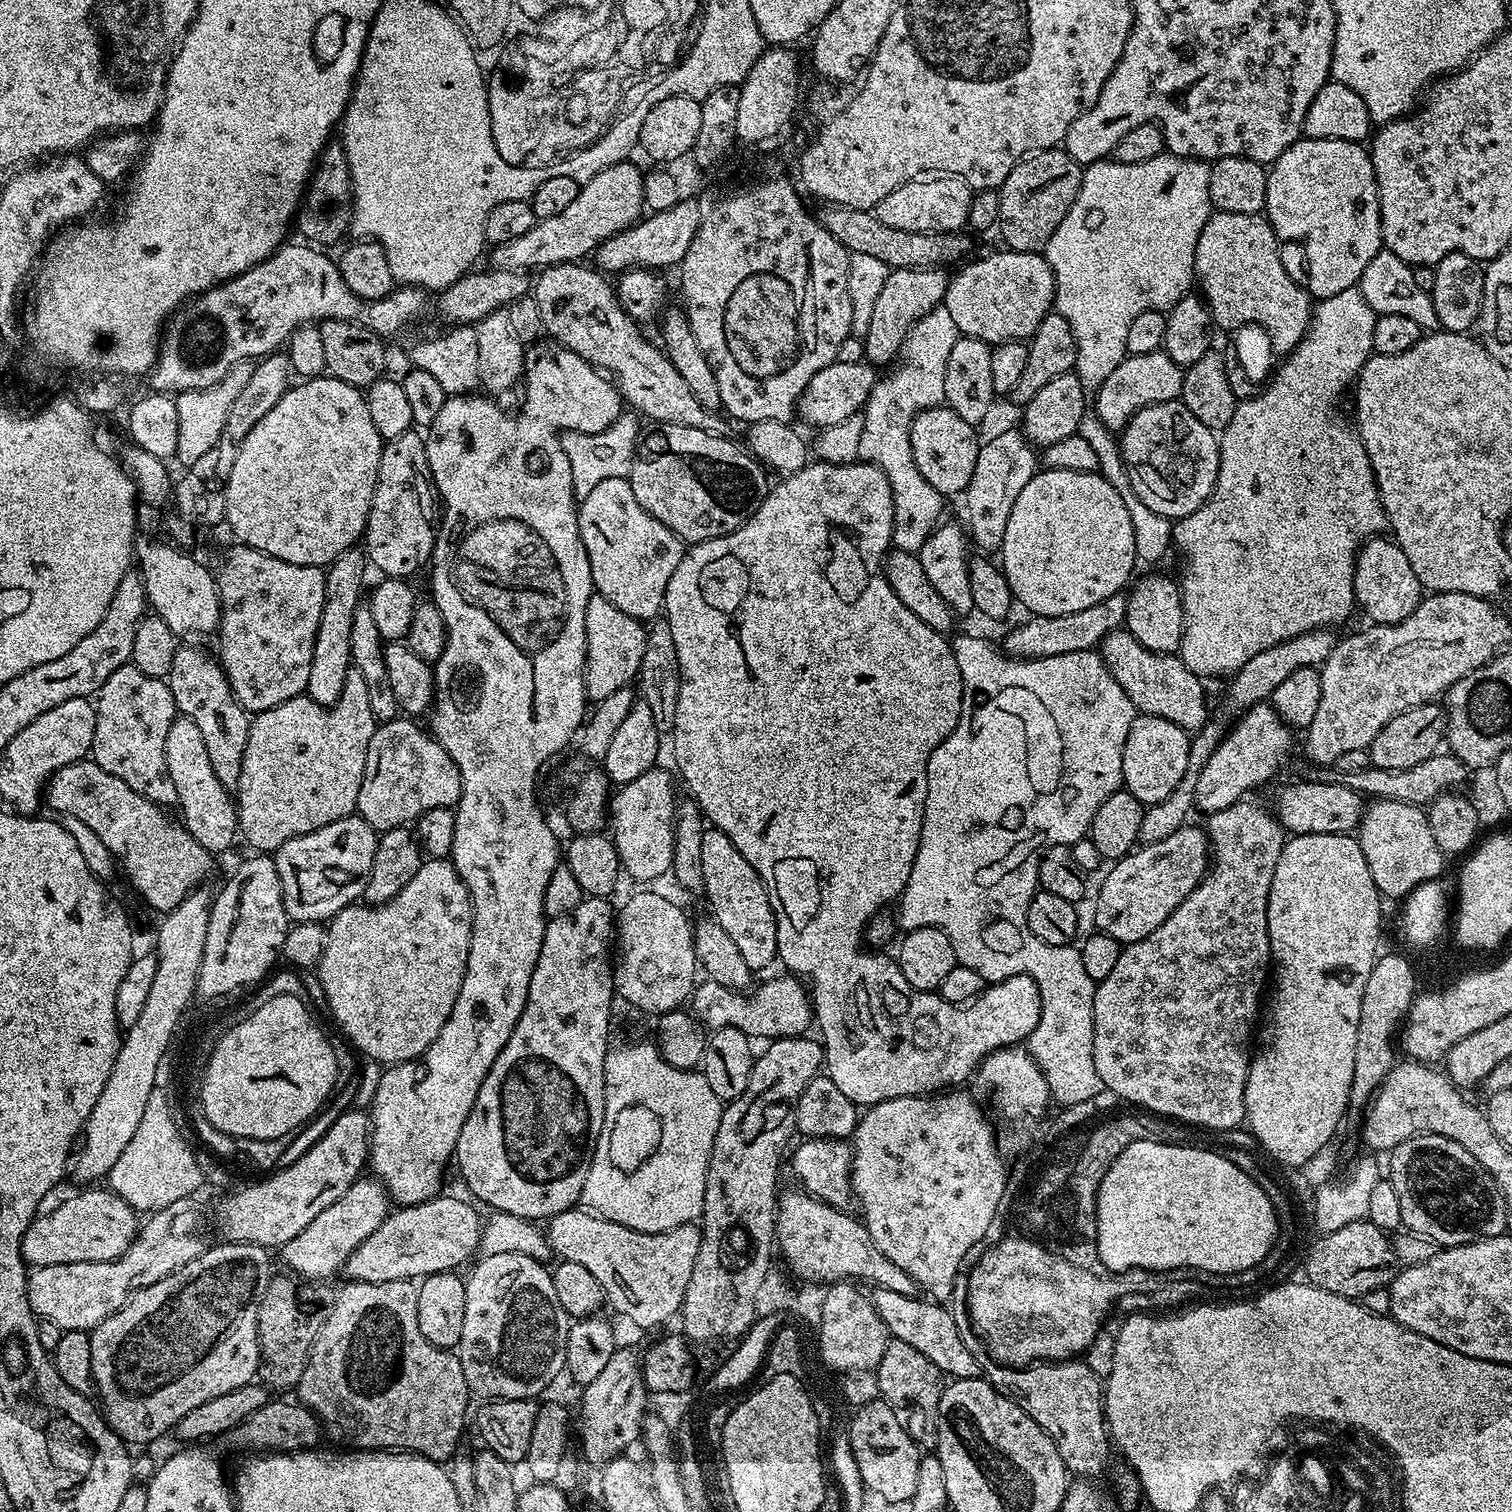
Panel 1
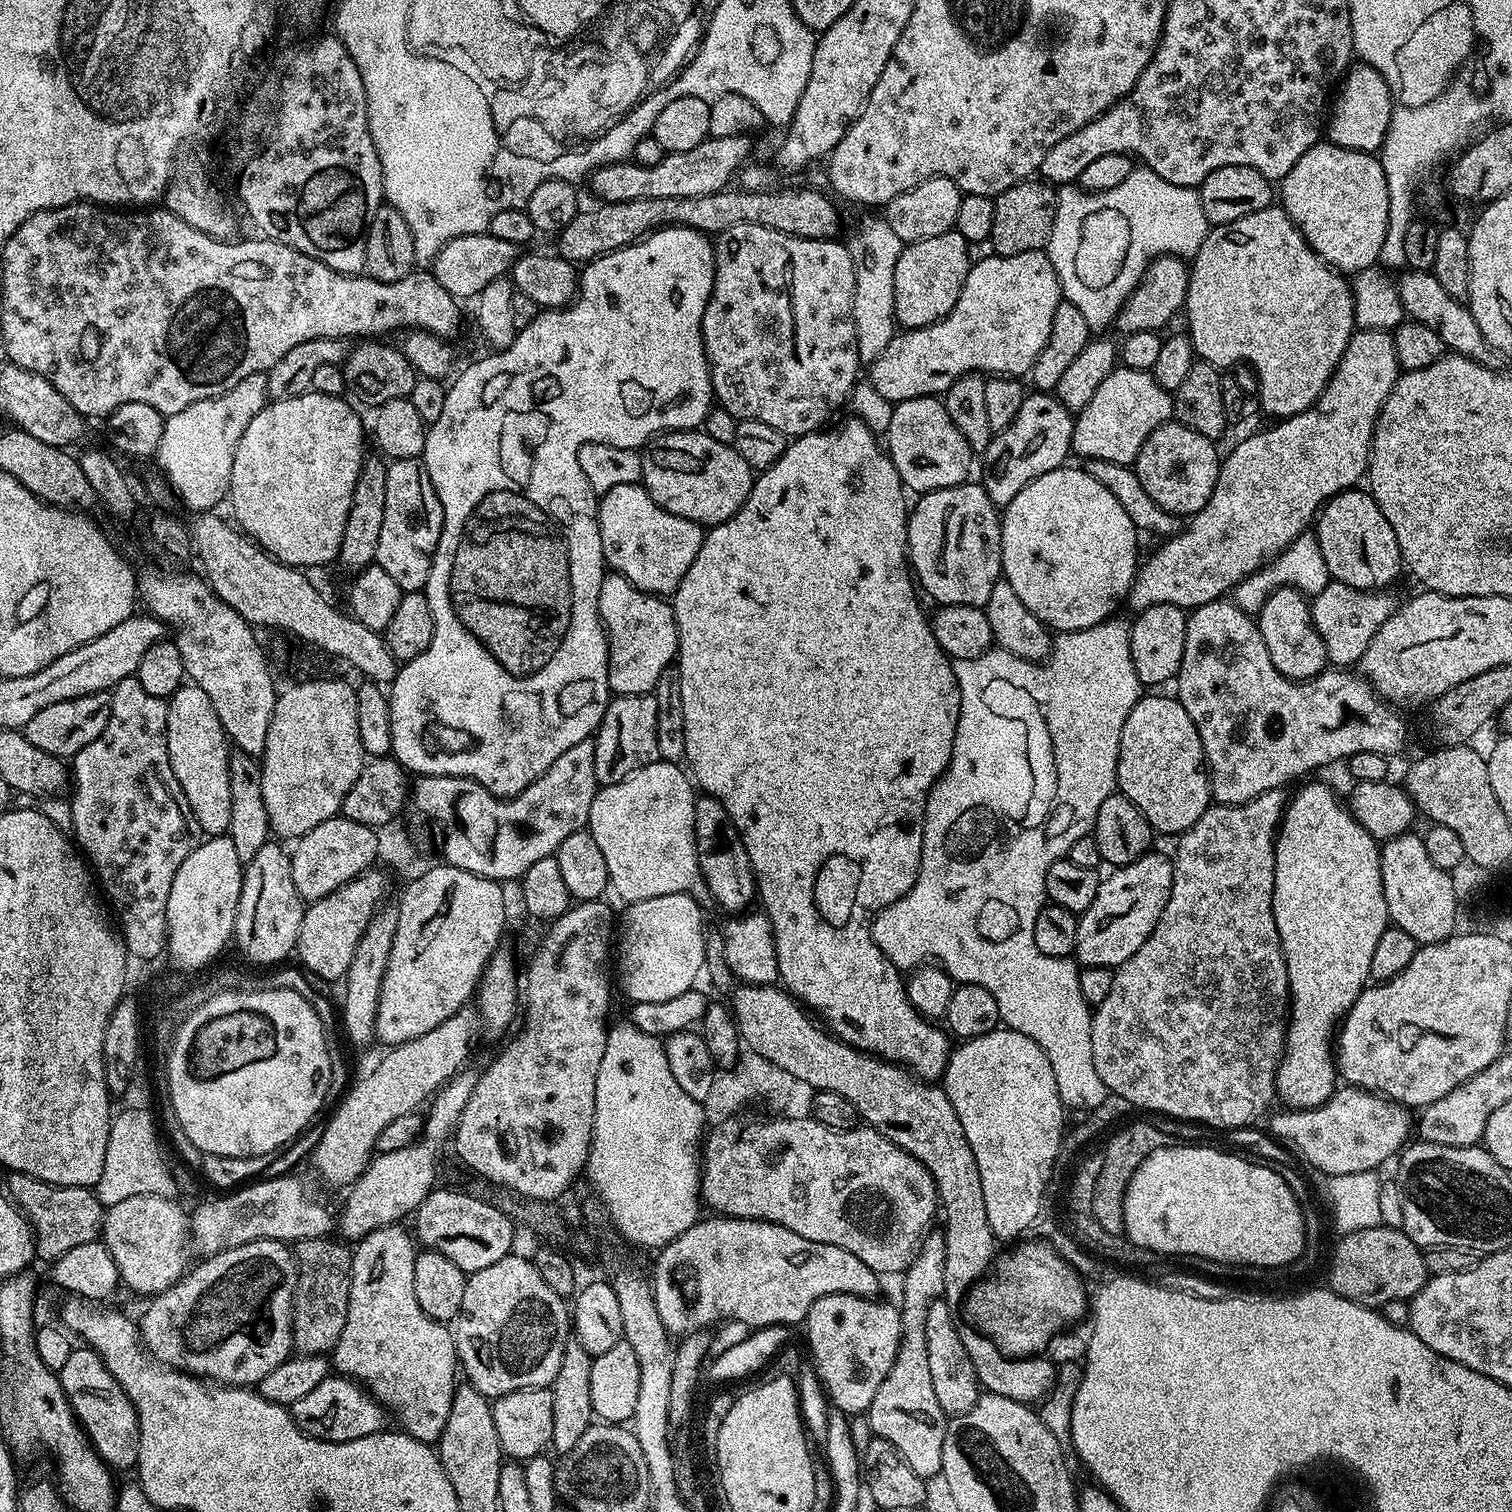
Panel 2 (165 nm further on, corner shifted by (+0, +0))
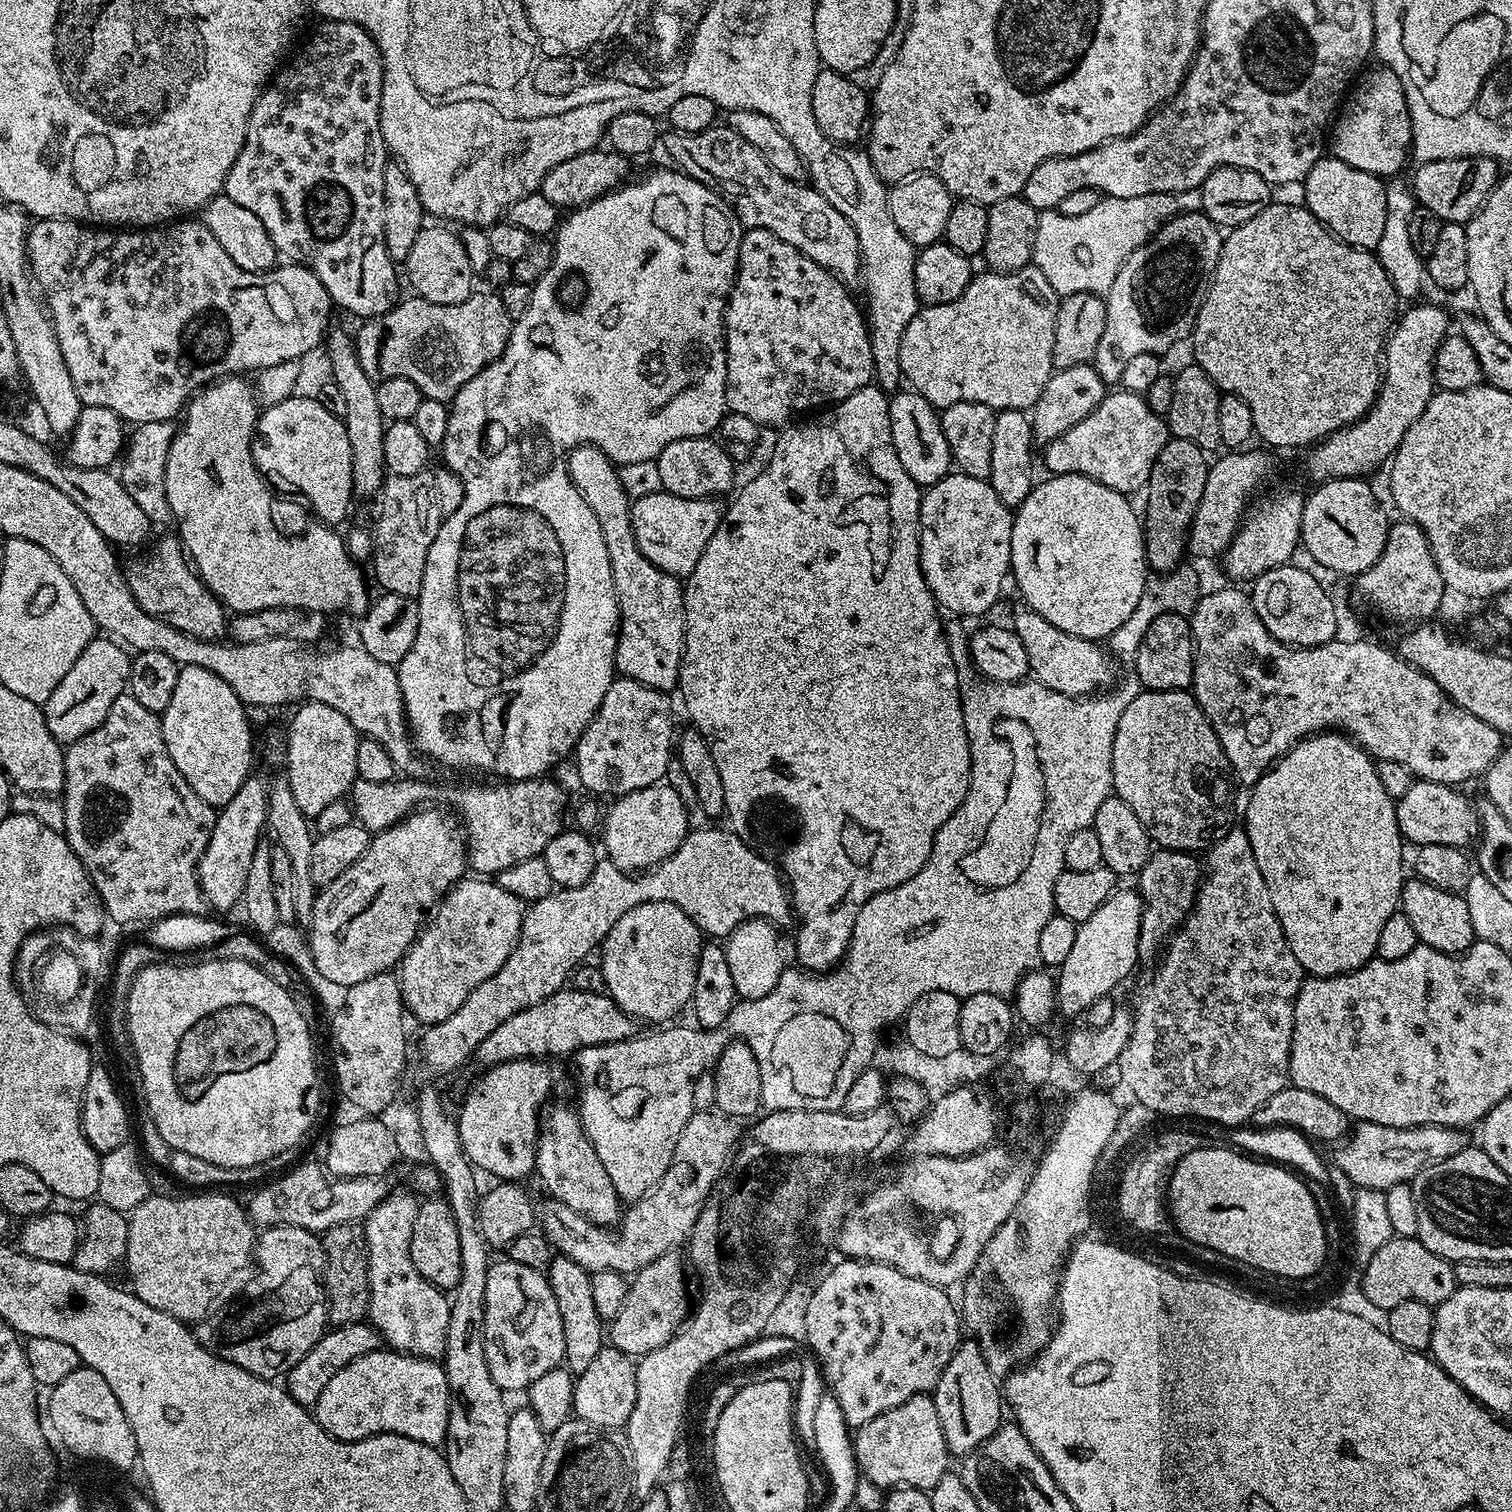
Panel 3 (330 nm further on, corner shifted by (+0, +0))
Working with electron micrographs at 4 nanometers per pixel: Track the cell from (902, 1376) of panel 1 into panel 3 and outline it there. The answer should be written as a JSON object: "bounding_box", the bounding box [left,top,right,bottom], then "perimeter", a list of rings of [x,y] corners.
{"bounding_box":[854,1394,950,1490],"perimeter":[[[928,1394],[910,1398],[902,1402],[902,1406],[886,1410],[886,1414],[878,1414],[878,1418],[855,1429],[854,1445],[857,1468],[882,1490],[931,1490],[950,1468],[950,1453],[942,1434],[942,1422],[938,1422],[938,1410]]]}

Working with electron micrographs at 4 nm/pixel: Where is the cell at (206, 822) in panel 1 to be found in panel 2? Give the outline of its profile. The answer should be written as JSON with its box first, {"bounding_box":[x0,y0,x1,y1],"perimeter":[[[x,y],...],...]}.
{"bounding_box":[166,683,230,837],"perimeter":[[[185,683],[168,700],[166,746],[170,754],[170,766],[174,766],[174,778],[178,778],[178,786],[182,786],[186,802],[190,802],[194,818],[198,818],[201,833],[205,837],[225,835],[230,826],[230,741],[224,735],[222,722],[218,722],[218,714],[214,714],[214,706],[210,706],[210,698],[206,698],[206,690],[194,683]]]}

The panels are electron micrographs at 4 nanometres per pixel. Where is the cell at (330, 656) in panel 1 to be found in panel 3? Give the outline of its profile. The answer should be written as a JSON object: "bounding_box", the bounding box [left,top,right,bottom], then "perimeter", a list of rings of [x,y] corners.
{"bounding_box":[326,331,386,501],"perimeter":[[[329,331],[326,336],[326,348],[328,344],[328,364],[332,367],[331,379],[336,382],[339,390],[342,390],[343,399],[346,401],[346,414],[342,417],[346,426],[346,438],[350,438],[350,466],[352,467],[352,495],[357,501],[379,497],[381,488],[384,487],[386,469],[384,467],[384,455],[382,454],[382,442],[386,421],[382,409],[378,407],[378,394],[376,393],[377,381],[366,378],[366,370],[358,362],[356,345],[353,337],[344,332]]]}

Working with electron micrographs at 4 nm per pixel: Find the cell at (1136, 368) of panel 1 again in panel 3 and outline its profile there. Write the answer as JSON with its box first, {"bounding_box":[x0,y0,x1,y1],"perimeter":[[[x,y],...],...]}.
{"bounding_box":[1043,390,1169,494],"perimeter":[[[1112,390],[1078,426],[1070,426],[1066,434],[1048,443],[1043,449],[1044,464],[1049,473],[1065,476],[1073,472],[1102,482],[1110,490],[1133,494],[1147,485],[1154,462],[1169,439],[1167,419],[1154,414],[1141,393]]]}

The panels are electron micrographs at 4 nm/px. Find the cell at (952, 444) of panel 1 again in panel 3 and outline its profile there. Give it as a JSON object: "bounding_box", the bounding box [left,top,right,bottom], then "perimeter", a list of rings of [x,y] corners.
{"bounding_box":[888,390,953,486],"perimeter":[[[900,390],[888,401],[890,410],[890,426],[894,450],[898,450],[898,462],[902,462],[902,470],[914,478],[921,486],[931,486],[949,475],[953,467],[950,446],[946,446],[946,434],[942,434],[940,412],[932,407],[926,398],[917,392]]]}

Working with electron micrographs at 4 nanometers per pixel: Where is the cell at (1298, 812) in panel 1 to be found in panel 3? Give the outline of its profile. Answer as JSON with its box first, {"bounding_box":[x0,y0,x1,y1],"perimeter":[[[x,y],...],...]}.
{"bounding_box":[1396,779,1482,849],"perimeter":[[[1413,779],[1412,785],[1402,794],[1402,798],[1396,801],[1396,817],[1398,818],[1398,830],[1409,845],[1441,844],[1442,846],[1454,846],[1455,848],[1467,849],[1468,843],[1479,837],[1482,829],[1480,817],[1476,815],[1473,801],[1468,801],[1463,796],[1459,787],[1451,784],[1439,784],[1429,780]]]}

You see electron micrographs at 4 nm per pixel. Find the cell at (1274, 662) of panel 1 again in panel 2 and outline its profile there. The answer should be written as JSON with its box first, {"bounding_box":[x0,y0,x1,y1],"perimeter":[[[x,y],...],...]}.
{"bounding_box":[1311,582,1398,668],"perimeter":[[[1330,582],[1322,591],[1315,593],[1311,605],[1312,621],[1326,645],[1329,663],[1333,667],[1348,668],[1359,663],[1362,654],[1373,641],[1374,634],[1395,612],[1398,602],[1386,590],[1368,592]]]}

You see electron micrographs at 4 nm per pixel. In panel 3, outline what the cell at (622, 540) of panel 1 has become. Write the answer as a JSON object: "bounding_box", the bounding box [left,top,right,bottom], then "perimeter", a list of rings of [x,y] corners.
{"bounding_box":[632,490,722,578],"perimeter":[[[663,490],[632,500],[632,529],[638,550],[642,550],[658,570],[677,578],[688,577],[694,566],[698,566],[706,542],[710,542],[720,525],[722,508],[716,503],[712,498],[691,500]]]}

